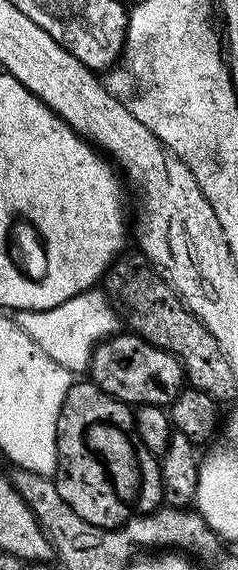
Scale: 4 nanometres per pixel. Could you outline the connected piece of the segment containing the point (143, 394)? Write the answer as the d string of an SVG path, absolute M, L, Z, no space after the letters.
M117 332L96 345L92 353L90 378L110 396L133 407L171 407L186 386L184 368L174 355L131 332Z

